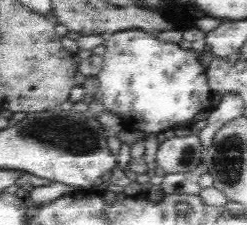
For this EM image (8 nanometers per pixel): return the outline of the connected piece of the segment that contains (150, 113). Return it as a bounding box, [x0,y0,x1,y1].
[96,29,214,134]

